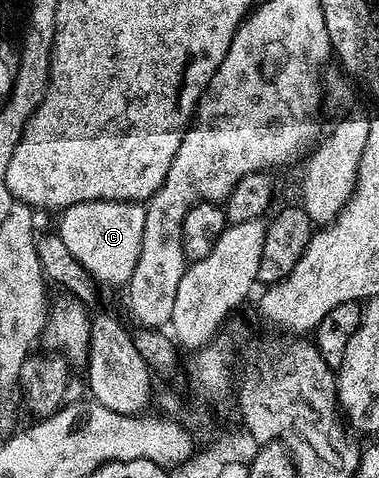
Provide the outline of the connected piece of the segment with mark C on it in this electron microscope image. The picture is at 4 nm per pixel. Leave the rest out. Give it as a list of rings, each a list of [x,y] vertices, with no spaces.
[[[129,201],[78,202],[60,212],[57,234],[72,253],[76,264],[97,281],[111,285],[125,285],[137,267],[145,229],[146,206]]]

